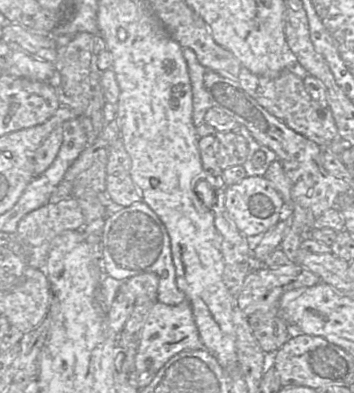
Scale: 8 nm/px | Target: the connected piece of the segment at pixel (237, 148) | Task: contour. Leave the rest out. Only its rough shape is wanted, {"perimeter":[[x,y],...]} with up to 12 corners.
{"perimeter":[[203,123],[199,138],[218,140],[221,170],[245,163],[248,144],[237,131],[219,131]]}

